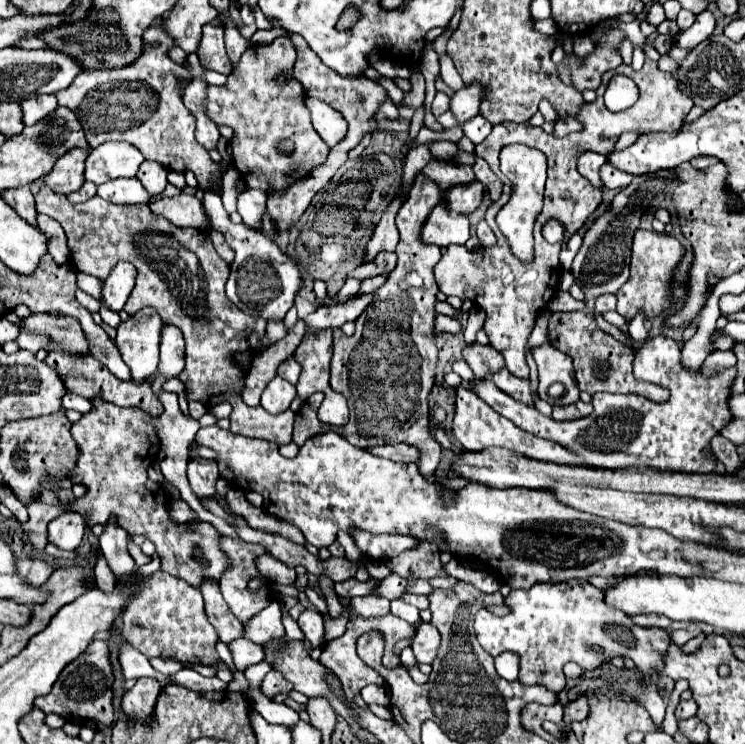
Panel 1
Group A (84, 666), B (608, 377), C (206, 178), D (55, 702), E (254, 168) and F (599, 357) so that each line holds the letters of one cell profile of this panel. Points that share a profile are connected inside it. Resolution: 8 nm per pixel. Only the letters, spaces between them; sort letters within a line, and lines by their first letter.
A D
B F
C
E

